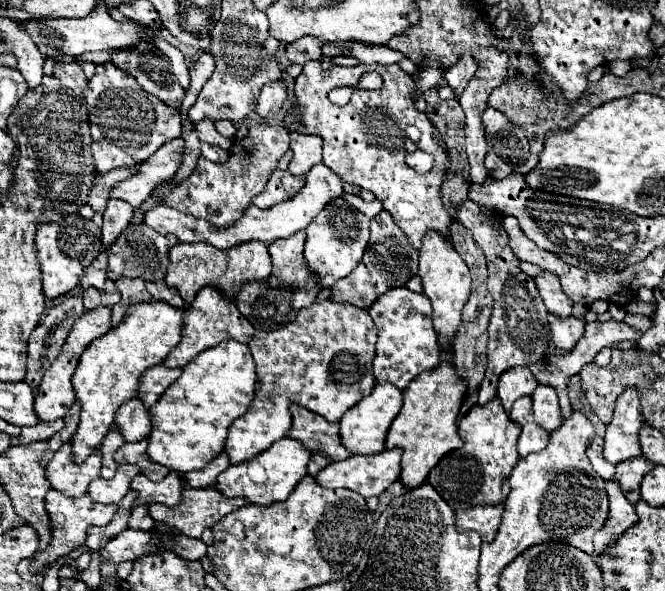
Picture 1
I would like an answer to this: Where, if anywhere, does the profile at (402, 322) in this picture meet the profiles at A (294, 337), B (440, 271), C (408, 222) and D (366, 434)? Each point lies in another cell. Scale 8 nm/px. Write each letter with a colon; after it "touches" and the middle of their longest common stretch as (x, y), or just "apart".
A: touches (374, 345)
B: touches (432, 319)
C: apart
D: touches (391, 384)

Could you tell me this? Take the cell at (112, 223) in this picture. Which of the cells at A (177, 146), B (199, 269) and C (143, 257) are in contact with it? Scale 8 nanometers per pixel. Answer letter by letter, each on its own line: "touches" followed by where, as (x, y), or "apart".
A: touches (124, 201)
B: apart
C: touches (118, 236)

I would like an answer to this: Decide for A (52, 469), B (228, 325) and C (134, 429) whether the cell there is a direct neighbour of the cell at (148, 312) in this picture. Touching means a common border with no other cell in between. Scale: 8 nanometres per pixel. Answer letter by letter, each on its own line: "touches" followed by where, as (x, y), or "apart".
A: touches (84, 460)
B: touches (179, 339)
C: touches (117, 409)

